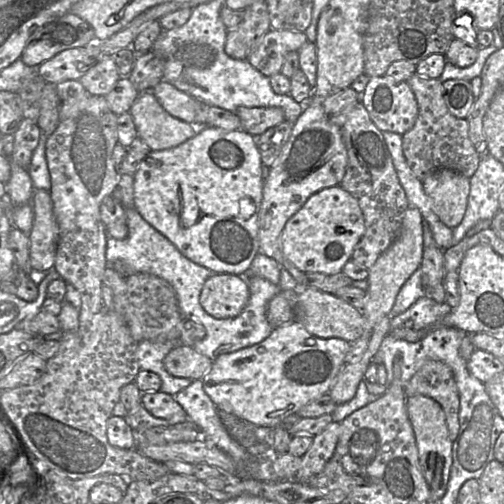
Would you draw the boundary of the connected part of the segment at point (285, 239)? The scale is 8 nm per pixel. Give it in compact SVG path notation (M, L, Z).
M340 185L321 189L289 218L281 234L281 250L287 260L304 273L333 275L344 265L365 232L357 199Z

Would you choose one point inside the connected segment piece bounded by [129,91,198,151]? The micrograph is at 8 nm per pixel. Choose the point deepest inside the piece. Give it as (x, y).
(155, 126)

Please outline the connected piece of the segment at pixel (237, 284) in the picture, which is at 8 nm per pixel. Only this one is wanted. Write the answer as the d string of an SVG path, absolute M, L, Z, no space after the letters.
M214 273L204 283L199 302L216 319L238 316L249 300L245 276Z

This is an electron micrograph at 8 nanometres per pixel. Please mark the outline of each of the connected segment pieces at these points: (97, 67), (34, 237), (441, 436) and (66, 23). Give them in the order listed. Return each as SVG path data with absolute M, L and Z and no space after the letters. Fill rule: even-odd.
M103 54L99 61L80 79L91 95L107 95L121 78L111 54Z
M35 189L32 196L33 227L29 234L29 257L34 270L48 271L54 267L58 226L53 214L50 192Z
M422 395L408 397L406 408L415 434L422 474L429 486L432 498L439 502L447 490L452 464L453 441L449 438L444 411L435 400Z
M71 12L37 29L29 38L22 61L38 67L63 50L84 47L96 41L92 26Z

